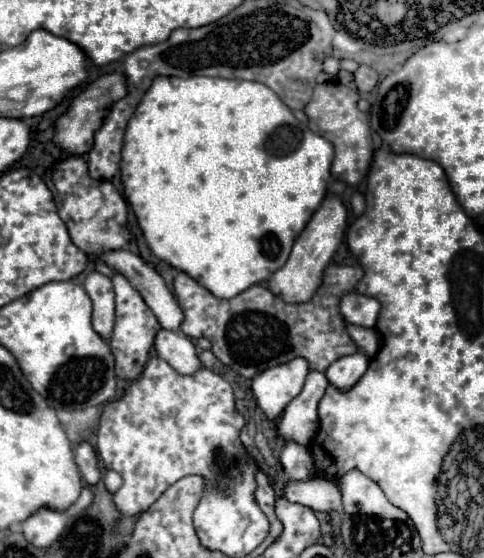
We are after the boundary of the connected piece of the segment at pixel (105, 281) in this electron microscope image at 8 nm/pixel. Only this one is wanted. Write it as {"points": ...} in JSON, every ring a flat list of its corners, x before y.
{"points":[[91,272,85,278,85,292,93,300,93,328,109,338,115,324,115,304,113,304,113,284,111,278,99,272]]}

